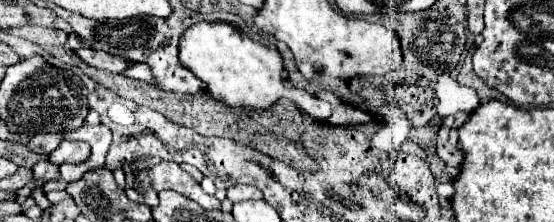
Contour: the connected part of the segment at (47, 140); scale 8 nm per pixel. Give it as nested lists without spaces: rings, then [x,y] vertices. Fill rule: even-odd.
[[[52,132],[52,134],[36,134],[32,140],[30,140],[30,144],[28,144],[28,148],[32,150],[32,152],[36,152],[36,154],[50,154],[52,150],[56,150],[58,148],[58,144],[62,142],[62,138],[60,138],[60,134],[56,134],[56,132]]]

